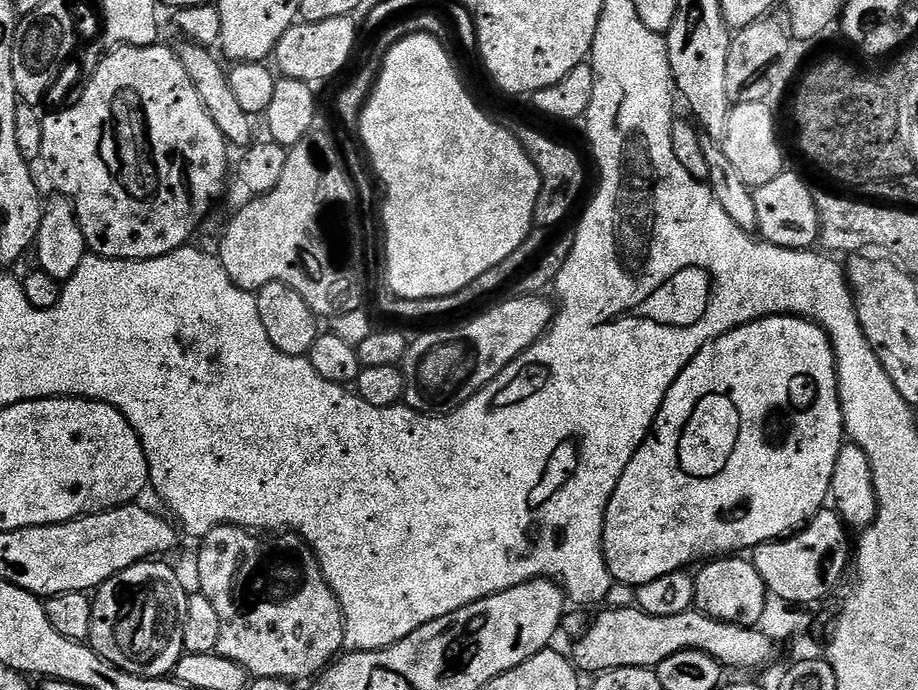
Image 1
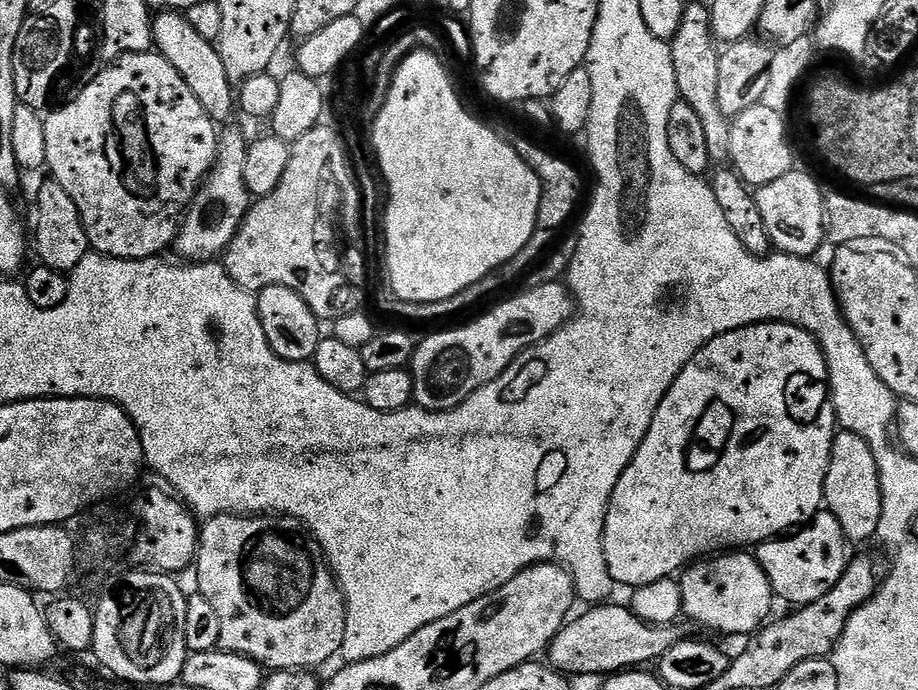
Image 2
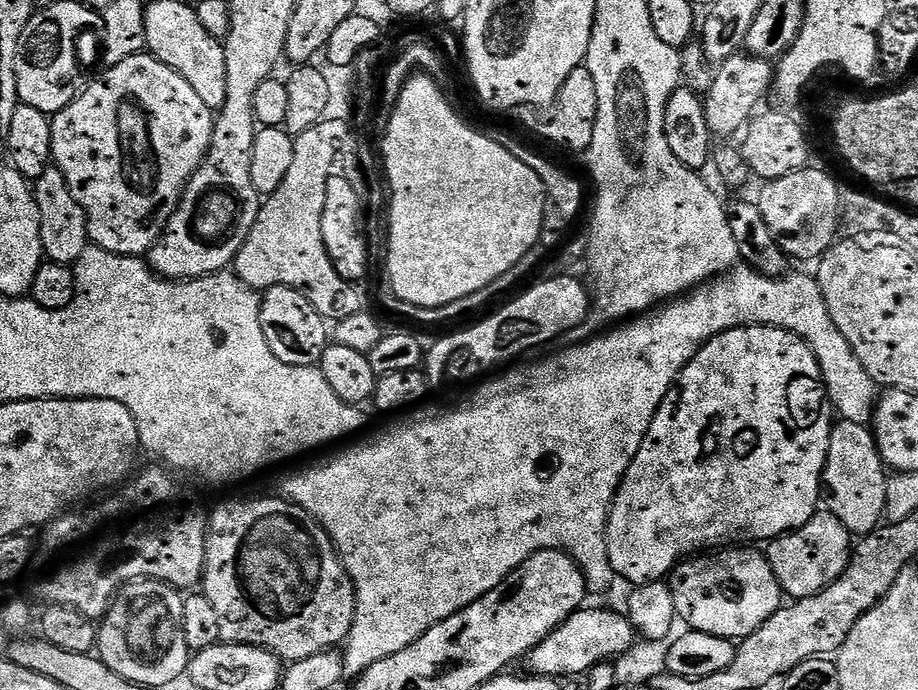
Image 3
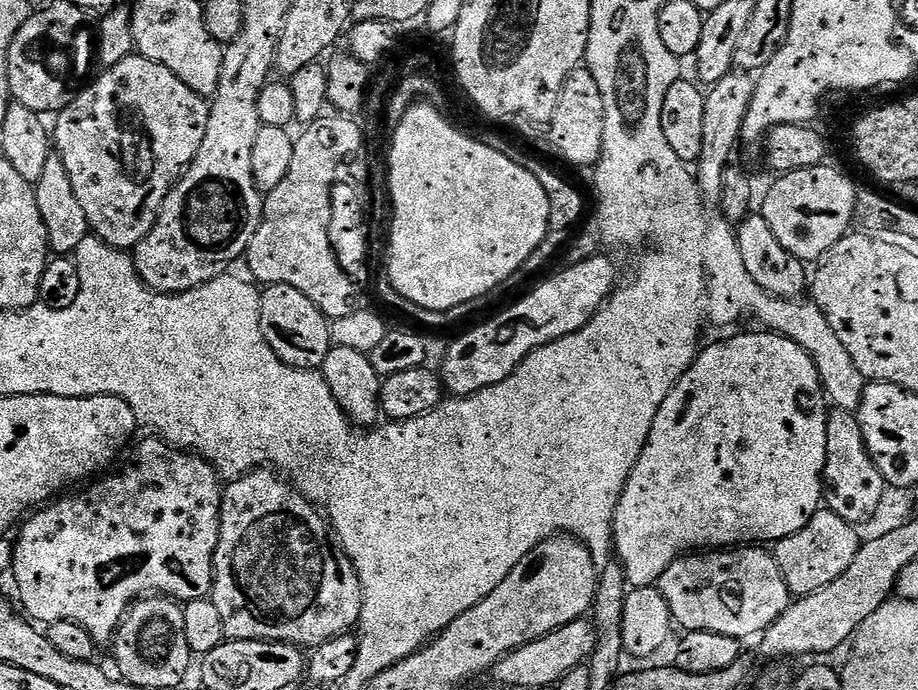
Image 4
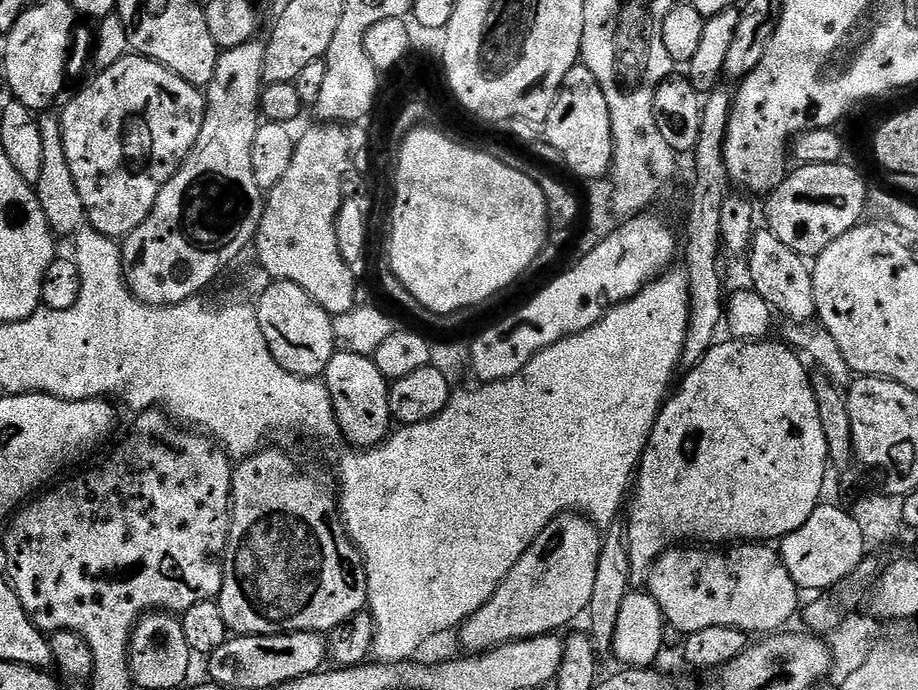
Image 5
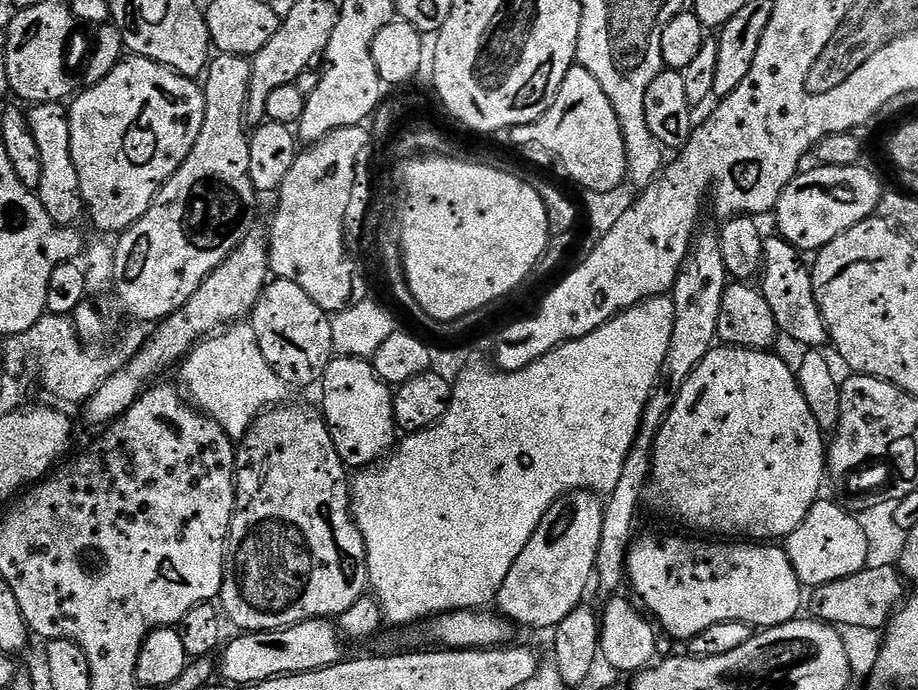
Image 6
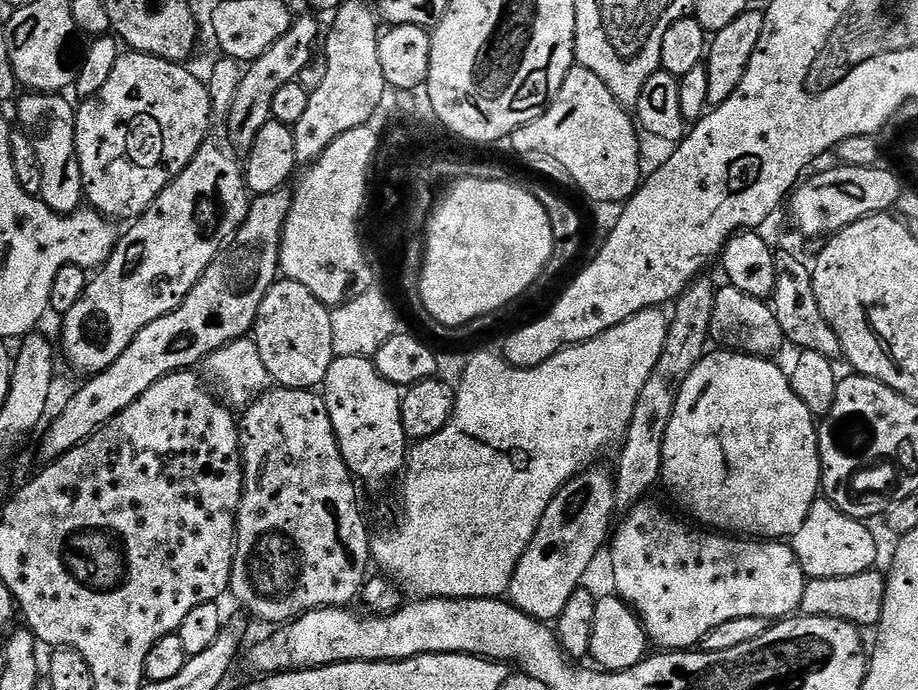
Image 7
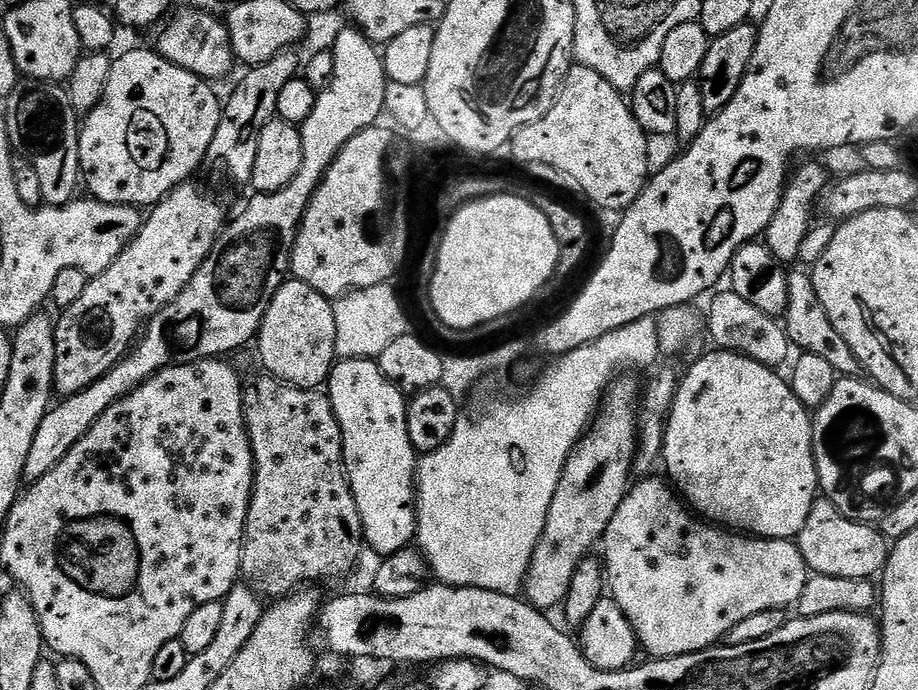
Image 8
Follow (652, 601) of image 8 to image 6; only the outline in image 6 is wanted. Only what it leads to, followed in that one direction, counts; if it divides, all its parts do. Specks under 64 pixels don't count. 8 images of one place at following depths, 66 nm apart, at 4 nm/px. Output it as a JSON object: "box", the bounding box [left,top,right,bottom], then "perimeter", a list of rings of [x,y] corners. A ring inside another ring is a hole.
{"box":[627,536,802,642],"perimeter":[[[644,536],[629,548],[627,583],[632,583],[633,590],[640,595],[639,603],[661,629],[664,627],[670,635],[687,642],[717,622],[742,622],[752,625],[753,629],[763,630],[785,624],[801,615],[802,585],[783,547],[768,542],[712,543],[716,544],[687,540],[684,536]]]}

